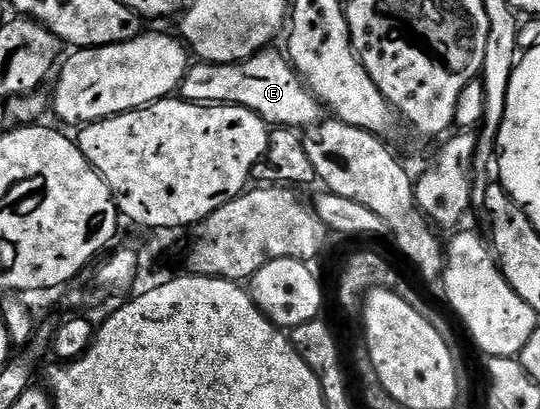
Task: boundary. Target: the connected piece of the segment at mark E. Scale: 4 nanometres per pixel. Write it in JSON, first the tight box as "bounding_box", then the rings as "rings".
{"bounding_box":[180,50,322,129],"rings":[[[273,50],[260,51],[238,63],[194,62],[181,82],[180,98],[189,103],[251,109],[273,127],[308,129],[322,122],[321,103],[302,83],[288,58]]]}

